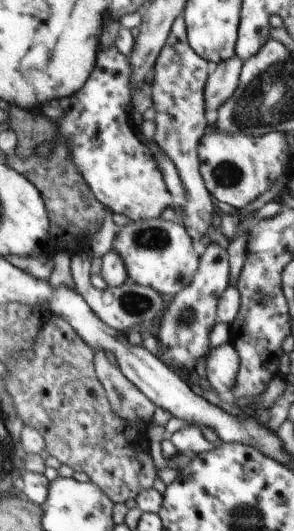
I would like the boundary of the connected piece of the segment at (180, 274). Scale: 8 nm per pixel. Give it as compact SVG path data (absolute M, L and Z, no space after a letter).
M161 217L146 221L130 220L128 225L118 228L111 249L122 257L128 278L140 285L153 287L165 298L172 297L192 283L201 254L183 224Z

